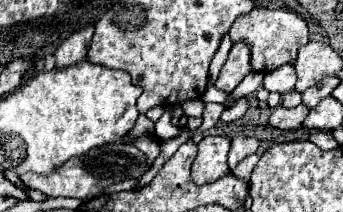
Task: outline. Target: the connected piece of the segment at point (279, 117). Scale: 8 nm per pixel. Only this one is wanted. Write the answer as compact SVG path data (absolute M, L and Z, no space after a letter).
M304 104L290 110L284 106L276 106L268 116L268 124L278 130L296 130L302 126L302 120L308 116L308 112L310 108L306 108Z

